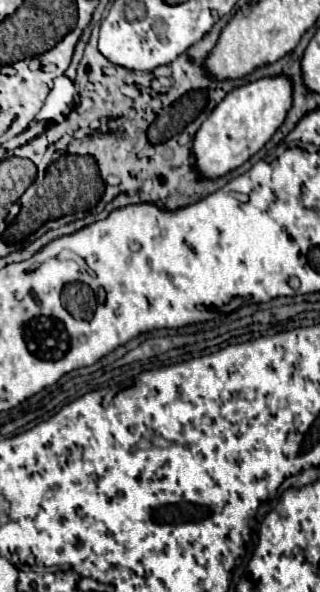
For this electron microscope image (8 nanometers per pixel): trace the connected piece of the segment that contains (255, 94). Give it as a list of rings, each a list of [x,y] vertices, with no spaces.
[[[287,77],[259,79],[255,83],[233,89],[203,121],[193,137],[191,155],[195,159],[195,169],[201,177],[219,179],[221,175],[243,165],[251,155],[255,155],[281,127],[287,109],[291,109],[291,81]]]

